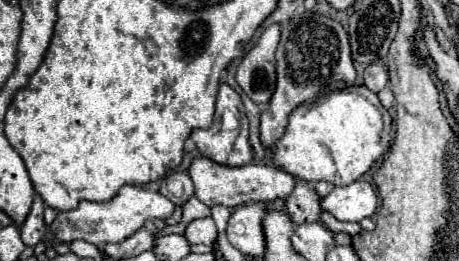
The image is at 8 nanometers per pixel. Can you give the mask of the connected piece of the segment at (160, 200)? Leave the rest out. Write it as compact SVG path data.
M125 185L109 201L103 201L103 203L79 201L77 209L57 213L57 217L53 221L53 233L61 243L71 243L75 239L83 239L93 245L119 243L119 241L131 237L135 231L139 231L143 227L143 221L167 219L167 217L171 217L173 209L175 209L175 205L165 195L153 193L147 189L139 189L135 185Z

